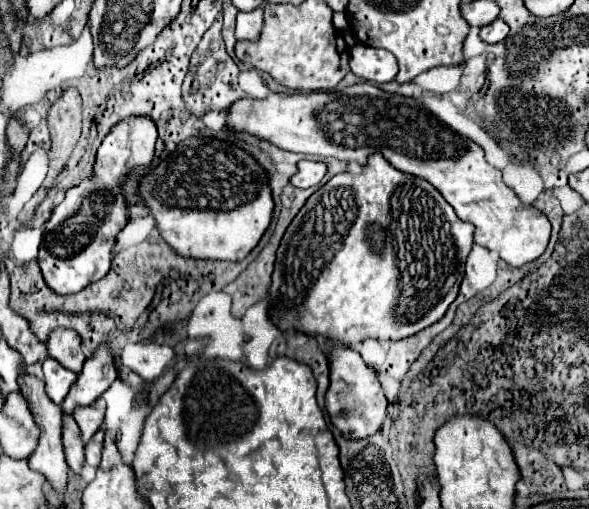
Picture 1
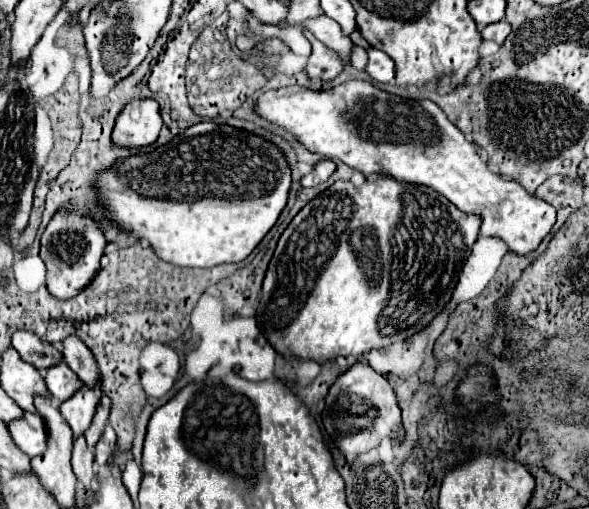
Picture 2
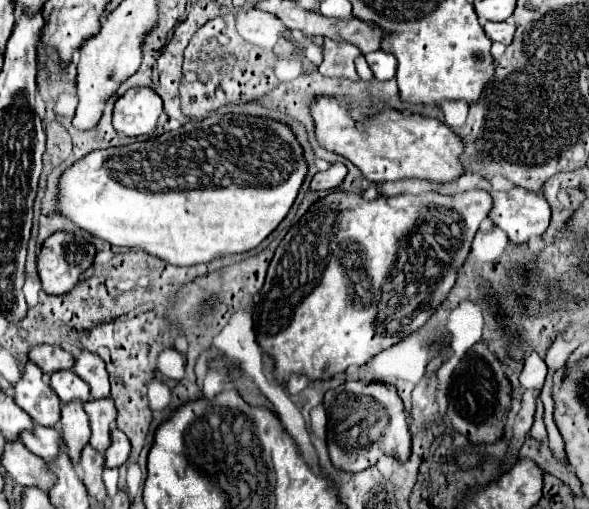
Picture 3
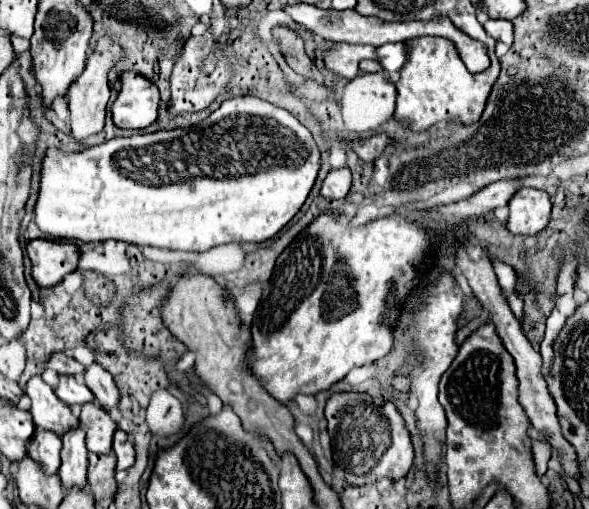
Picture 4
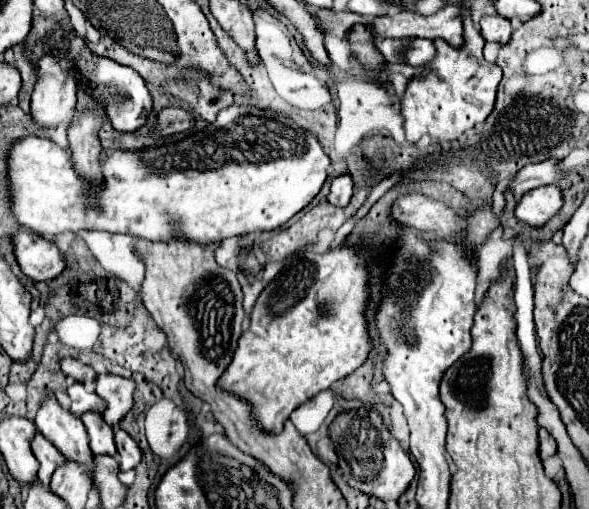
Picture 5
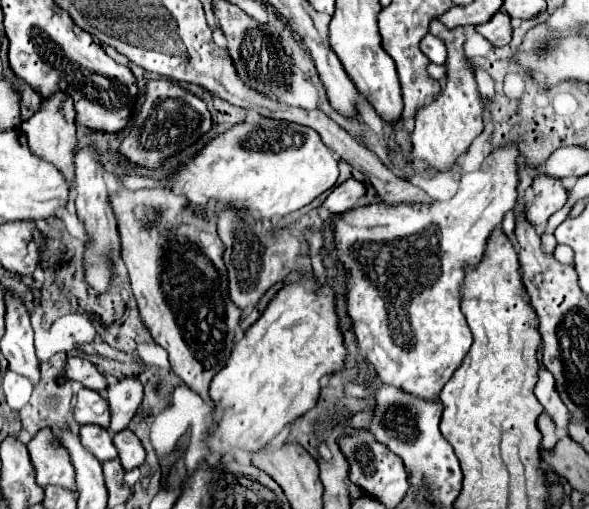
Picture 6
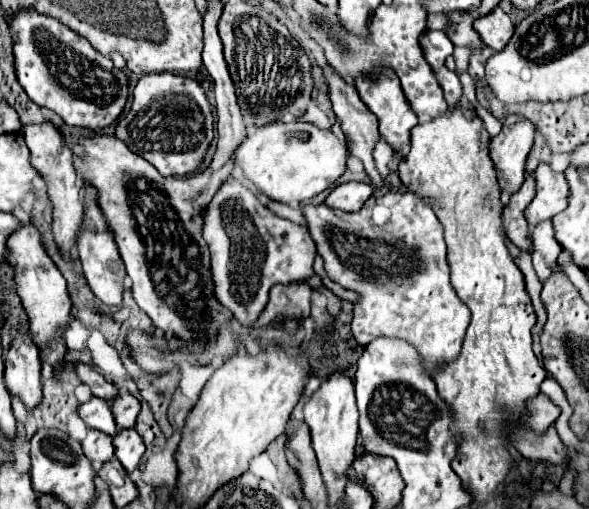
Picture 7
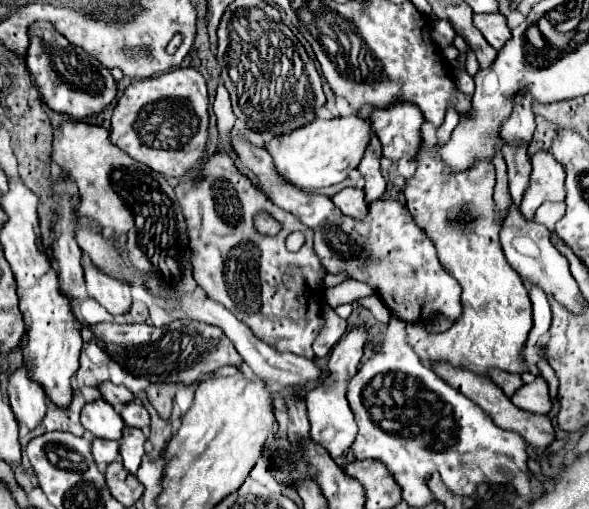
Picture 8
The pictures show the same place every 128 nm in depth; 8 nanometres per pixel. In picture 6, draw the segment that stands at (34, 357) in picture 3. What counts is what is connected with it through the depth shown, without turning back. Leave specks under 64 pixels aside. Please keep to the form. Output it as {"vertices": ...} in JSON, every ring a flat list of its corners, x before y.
{"vertices":[[68,358,68,364,66,364,66,374,70,380,76,380,80,382,84,388,88,390,94,390,94,392,102,392,106,390,108,382,106,378,98,372,98,368,86,360,86,358]]}

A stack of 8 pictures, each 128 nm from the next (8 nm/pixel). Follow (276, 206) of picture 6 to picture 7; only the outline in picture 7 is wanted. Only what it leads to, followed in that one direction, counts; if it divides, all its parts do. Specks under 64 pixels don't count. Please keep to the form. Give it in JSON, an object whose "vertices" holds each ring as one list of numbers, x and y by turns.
{"vertices":[[290,122,290,124,268,124,264,128,250,128,246,140,234,152,234,162,240,164,244,178,256,184,256,190,272,200,296,206,300,202,310,200,320,194,328,186,332,186,344,172,348,160,348,142,346,136,334,134,330,128,318,128,310,122]]}

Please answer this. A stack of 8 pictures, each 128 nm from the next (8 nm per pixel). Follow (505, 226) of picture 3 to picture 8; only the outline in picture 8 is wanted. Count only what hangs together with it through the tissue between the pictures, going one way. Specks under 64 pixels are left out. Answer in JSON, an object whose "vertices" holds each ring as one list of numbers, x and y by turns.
{"vertices":[[538,150,530,156,532,174,530,184,522,196,522,214,532,220,536,208,542,202,562,202,564,200,564,168,546,150]]}

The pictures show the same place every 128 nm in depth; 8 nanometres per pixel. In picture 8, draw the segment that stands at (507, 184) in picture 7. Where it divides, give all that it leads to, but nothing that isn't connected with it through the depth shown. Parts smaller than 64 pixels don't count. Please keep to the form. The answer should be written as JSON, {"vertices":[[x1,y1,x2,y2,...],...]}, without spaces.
{"vertices":[[518,92,514,96,514,108,512,114,504,120,502,126,502,140,504,142,530,142,532,134,534,134,534,112,532,112,532,96]]}

